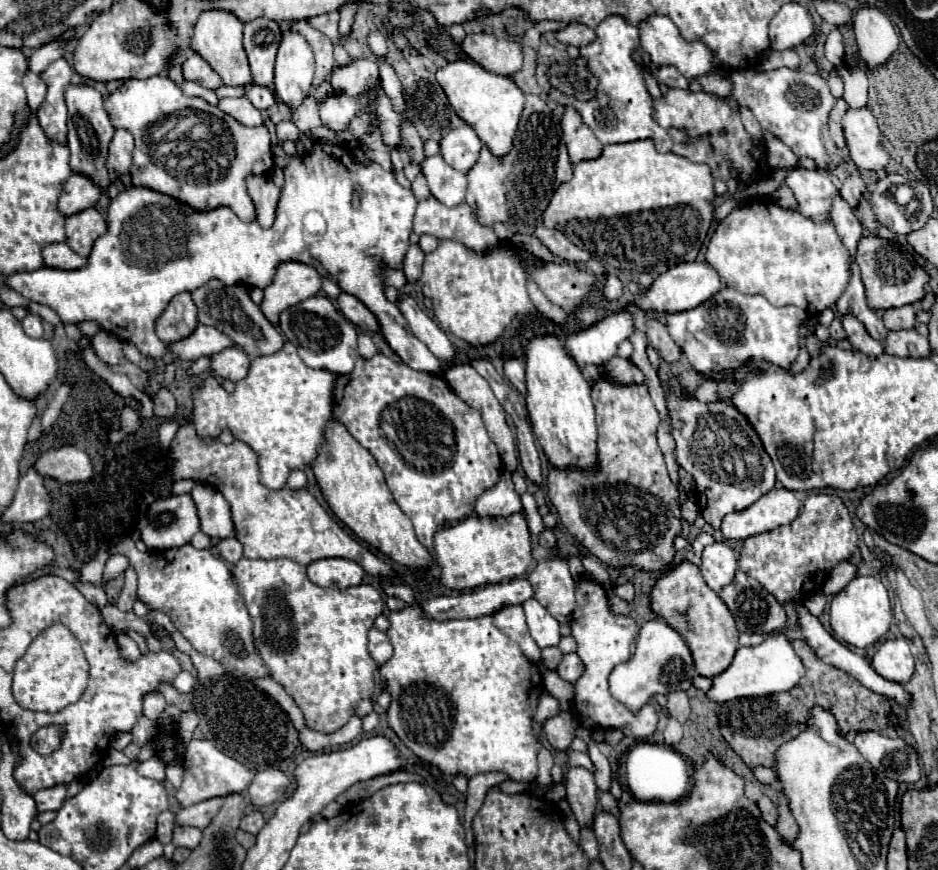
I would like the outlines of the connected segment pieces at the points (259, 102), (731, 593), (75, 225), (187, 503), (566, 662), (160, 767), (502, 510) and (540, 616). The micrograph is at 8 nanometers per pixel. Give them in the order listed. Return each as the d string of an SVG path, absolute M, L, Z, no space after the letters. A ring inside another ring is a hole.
M253 84L253 86L245 92L245 96L251 100L251 104L253 104L257 110L267 110L267 108L271 108L271 106L277 104L273 92L271 92L269 88L263 88L263 86L257 86L257 84Z
M737 570L735 582L721 590L721 600L731 610L739 632L771 634L785 626L785 610L755 578Z
M87 208L83 212L71 214L67 218L67 244L81 256L89 256L93 242L105 234L107 224L105 218L95 210L95 208Z
M191 494L169 496L153 502L141 518L139 530L151 552L183 546L199 532L199 514Z
M573 652L573 654L565 654L559 668L557 668L557 674L561 674L561 678L569 680L569 682L575 682L579 676L581 676L581 670L583 670L583 662L581 658Z
M159 756L149 758L147 762L141 762L137 766L137 772L145 778L153 778L153 780L163 780L165 778L165 762Z
M503 472L499 482L487 488L475 502L475 512L479 516L511 516L519 512L521 498L513 488L511 474Z
M535 598L525 600L521 606L525 610L525 620L527 620L531 638L537 642L537 646L539 648L557 646L561 640L559 622Z

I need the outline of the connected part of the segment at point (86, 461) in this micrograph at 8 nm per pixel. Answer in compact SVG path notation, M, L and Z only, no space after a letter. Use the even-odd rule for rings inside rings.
M75 446L47 450L37 456L35 466L43 476L55 478L59 482L87 482L93 478L93 464L89 454Z

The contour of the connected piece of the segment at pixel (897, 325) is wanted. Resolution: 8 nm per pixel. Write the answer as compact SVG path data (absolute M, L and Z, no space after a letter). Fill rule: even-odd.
M901 306L891 308L885 312L885 328L887 330L903 330L903 328L915 328L915 308L913 306Z

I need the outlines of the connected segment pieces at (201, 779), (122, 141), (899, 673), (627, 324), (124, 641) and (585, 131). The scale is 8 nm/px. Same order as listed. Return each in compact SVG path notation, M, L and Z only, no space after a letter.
M191 740L185 752L185 760L183 760L183 784L177 790L177 800L181 802L181 806L191 806L201 800L215 798L215 796L229 796L233 792L239 794L247 790L251 780L253 780L251 770L241 766L237 760L229 758L225 752L217 750L211 742Z
M117 130L113 136L113 174L109 180L117 180L121 174L129 172L133 152L133 136L127 130Z
M903 638L885 640L875 652L871 666L879 676L891 682L907 684L915 670L915 660L909 650L909 644Z
M621 310L609 314L607 318L603 318L601 322L593 324L587 330L567 336L565 342L579 366L587 364L601 366L615 356L617 346L631 334L633 334L633 318L629 312Z
M125 632L117 634L117 644L119 644L119 654L123 656L125 662L135 662L141 656L139 646Z
M565 108L565 114L561 118L563 128L563 140L569 150L569 160L573 164L581 160L593 160L601 154L603 144L595 138L595 134L581 122L581 116L573 108Z

